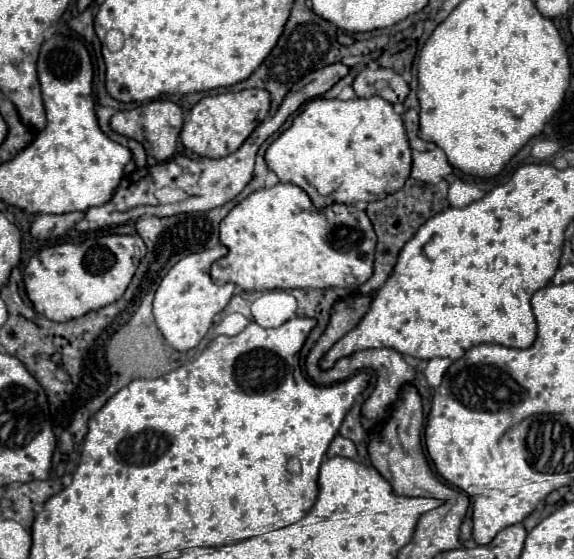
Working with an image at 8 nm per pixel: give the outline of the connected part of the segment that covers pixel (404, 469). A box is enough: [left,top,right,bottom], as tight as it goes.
[368,386,450,500]

